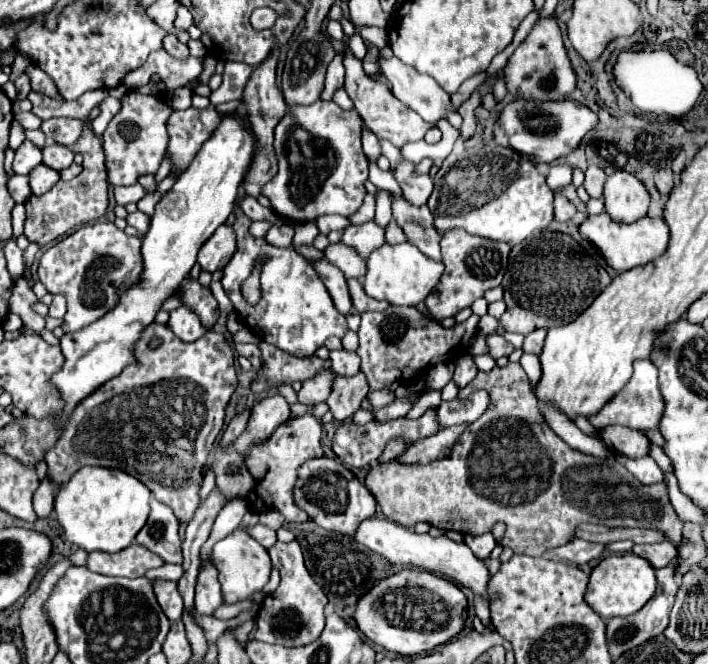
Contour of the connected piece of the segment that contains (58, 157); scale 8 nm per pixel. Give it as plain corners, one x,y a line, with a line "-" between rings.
52,144
52,146
46,146
42,148
42,162
54,170
64,170
68,168
72,162
74,162
74,152
72,148
68,146
62,146
62,144

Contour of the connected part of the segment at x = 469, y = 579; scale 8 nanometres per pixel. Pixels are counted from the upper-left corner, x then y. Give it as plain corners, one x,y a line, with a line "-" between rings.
368,518
364,520
358,530
354,532
354,540
368,546
372,552
384,556
392,564
402,564
402,566
412,566
420,570
428,570
434,574
442,574
450,580
462,582
466,588
472,592
488,598
486,594
486,582
490,578
486,566
466,548
466,544
456,544
446,536
430,536
430,534
416,534
410,528
398,526
396,522
384,520
384,518

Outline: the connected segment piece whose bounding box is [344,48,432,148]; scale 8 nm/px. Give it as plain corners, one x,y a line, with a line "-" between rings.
346,48
346,58
344,58
344,68
346,68
346,82
344,88
348,92
348,96
354,102
354,108
358,110
358,114
364,120
364,126
368,130
372,130
380,140
388,140
392,142
396,148
402,148
408,142
418,142
424,138
424,134
432,128
426,120
422,120
418,114
414,114
414,110
410,110
408,106
404,106
394,94
392,90
388,90
388,86
372,76
366,76
362,70
362,62
356,60
352,56
352,52

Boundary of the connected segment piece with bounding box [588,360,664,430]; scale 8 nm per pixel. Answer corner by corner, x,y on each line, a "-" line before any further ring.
636,360
634,362
632,378
624,384
622,390
618,390
604,404
604,408
598,414
588,416
588,422
594,428
602,428
602,426
610,426
610,424
622,424
622,426
628,426
628,428
634,428
634,430
658,428
660,416
664,412
664,400
662,400
662,394
660,394
656,376
658,376
658,370
656,370
656,366
650,360

